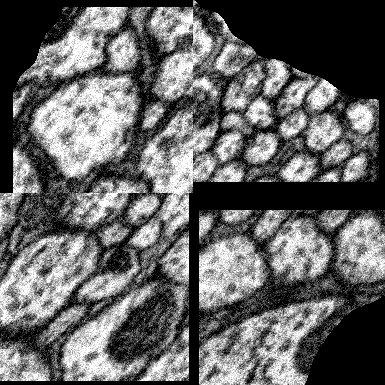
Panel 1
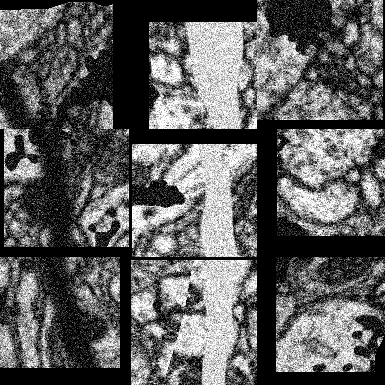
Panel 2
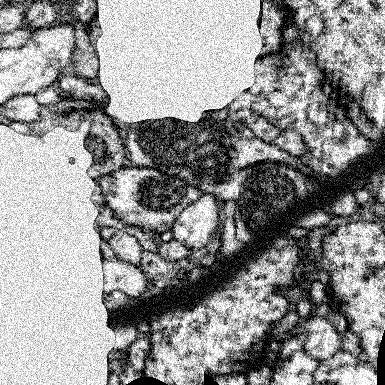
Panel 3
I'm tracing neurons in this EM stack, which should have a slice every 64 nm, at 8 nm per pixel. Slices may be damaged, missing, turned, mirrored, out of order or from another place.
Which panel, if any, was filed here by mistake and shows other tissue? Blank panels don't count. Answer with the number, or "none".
1

